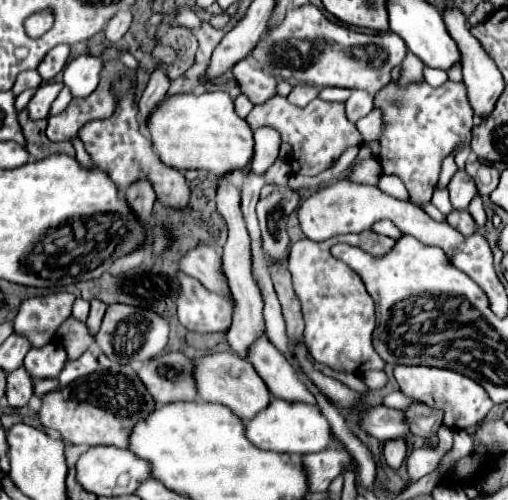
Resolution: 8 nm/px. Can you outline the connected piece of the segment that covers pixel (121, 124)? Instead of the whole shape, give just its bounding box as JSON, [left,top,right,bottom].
[80,79,190,211]

